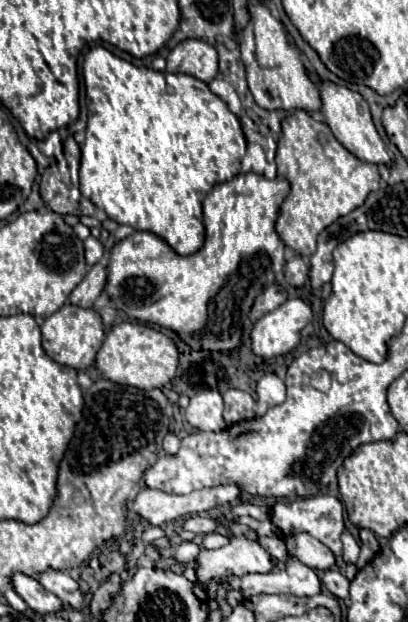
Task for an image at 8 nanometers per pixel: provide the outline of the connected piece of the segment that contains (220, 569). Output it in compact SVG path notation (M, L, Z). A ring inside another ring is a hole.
M232 537L228 545L220 549L202 549L196 557L198 583L206 589L212 581L228 585L234 575L268 573L274 567L274 559L258 541L246 537Z

